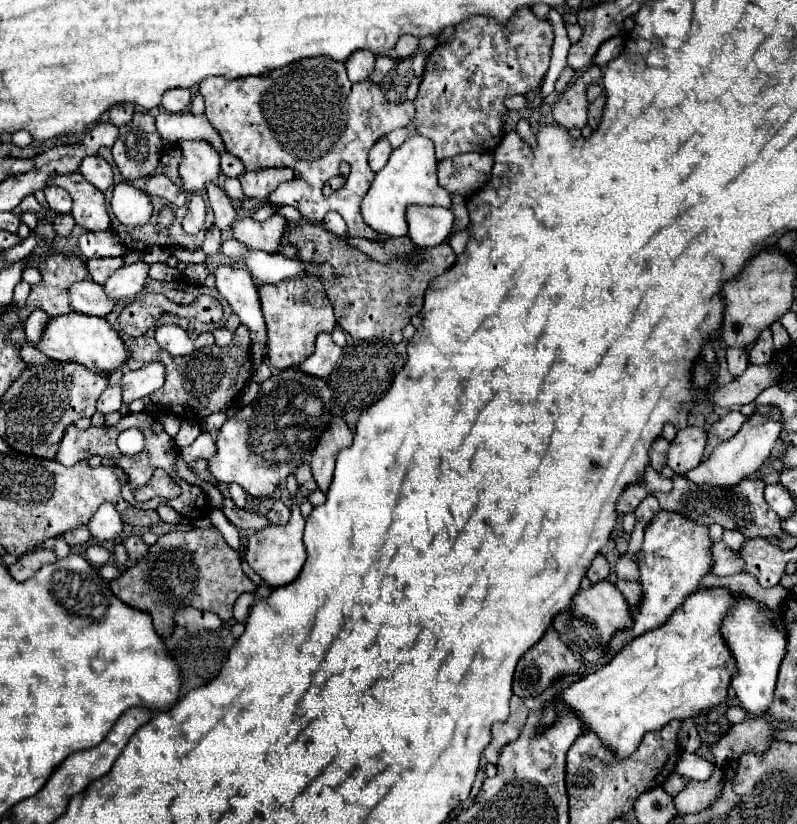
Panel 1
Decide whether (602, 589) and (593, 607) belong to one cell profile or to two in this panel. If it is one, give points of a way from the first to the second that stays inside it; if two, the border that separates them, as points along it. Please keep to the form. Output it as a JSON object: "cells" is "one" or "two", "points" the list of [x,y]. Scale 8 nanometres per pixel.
{"cells":"one","points":[[595,596]]}

